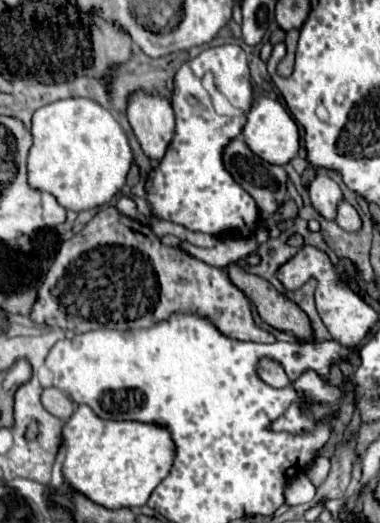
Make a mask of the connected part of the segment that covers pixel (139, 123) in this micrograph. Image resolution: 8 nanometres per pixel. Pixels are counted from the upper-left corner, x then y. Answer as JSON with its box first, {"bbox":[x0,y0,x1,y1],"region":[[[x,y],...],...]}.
{"bbox":[128,90,174,160],"region":[[[134,90],[128,96],[128,122],[150,160],[162,160],[174,132],[172,104],[144,90]]]}

